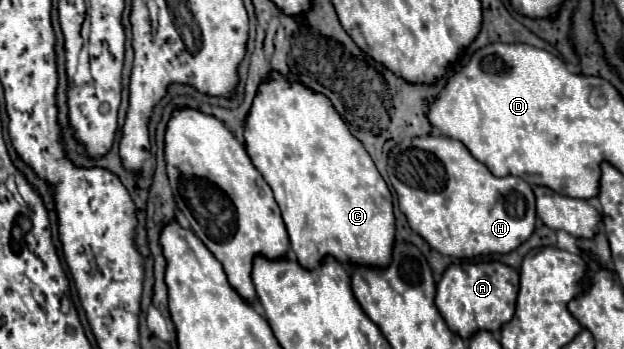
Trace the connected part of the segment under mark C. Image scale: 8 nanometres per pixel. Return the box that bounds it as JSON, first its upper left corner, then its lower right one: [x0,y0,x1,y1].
[245,72,395,270]

